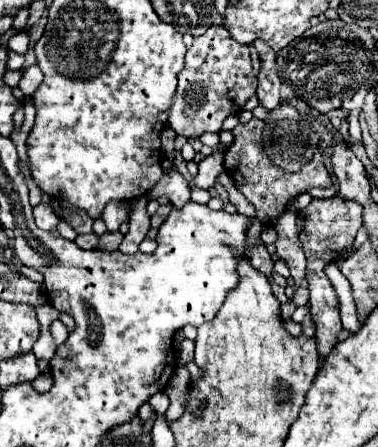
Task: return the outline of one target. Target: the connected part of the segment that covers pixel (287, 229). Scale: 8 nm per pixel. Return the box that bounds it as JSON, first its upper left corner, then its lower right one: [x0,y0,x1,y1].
[274,203,306,287]

